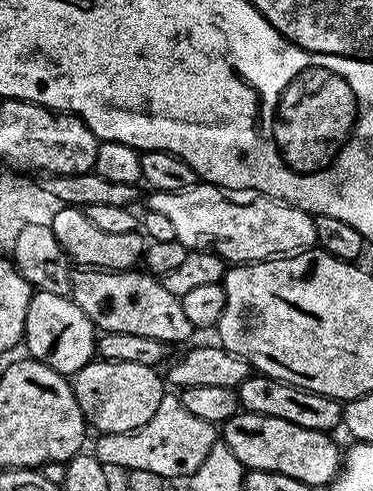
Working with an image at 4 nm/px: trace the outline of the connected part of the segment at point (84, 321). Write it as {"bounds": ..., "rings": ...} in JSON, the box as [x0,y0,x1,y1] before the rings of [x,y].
{"bounds":[22,290,98,378],"rings":[[[36,290],[26,310],[26,330],[22,344],[25,349],[28,347],[27,355],[31,359],[40,360],[55,372],[71,378],[97,355],[98,332],[92,319],[68,296]]]}

